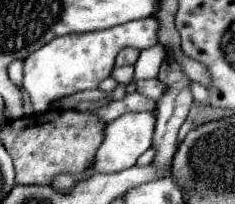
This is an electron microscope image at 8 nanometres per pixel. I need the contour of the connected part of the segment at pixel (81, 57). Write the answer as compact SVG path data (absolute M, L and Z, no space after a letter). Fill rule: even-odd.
M145 18L114 26L102 32L86 32L82 36L60 36L30 54L24 60L24 90L30 96L34 112L46 112L48 102L70 96L82 90L96 88L104 78L110 76L114 68L114 58L124 46L138 50L150 48L158 42L158 20Z

